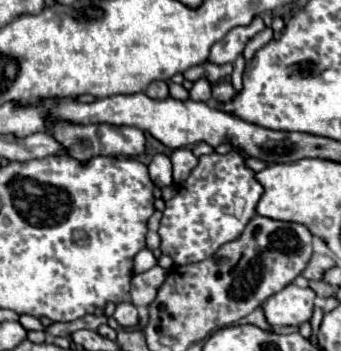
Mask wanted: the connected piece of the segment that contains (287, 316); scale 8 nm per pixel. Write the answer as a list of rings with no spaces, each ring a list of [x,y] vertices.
[[[288,284],[264,302],[264,316],[270,326],[300,326],[310,320],[316,294],[310,288]]]

